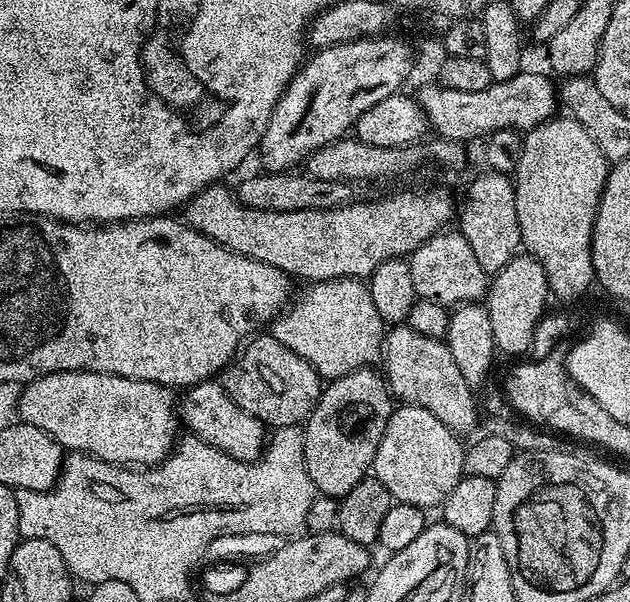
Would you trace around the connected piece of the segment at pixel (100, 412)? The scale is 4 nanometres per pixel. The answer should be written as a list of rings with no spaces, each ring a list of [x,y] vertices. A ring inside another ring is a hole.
[[[61,370],[24,383],[18,401],[20,421],[43,428],[69,452],[89,454],[114,466],[148,468],[168,458],[179,433],[179,406],[174,391],[168,386],[147,380],[131,380],[118,374],[100,374],[90,370]]]

